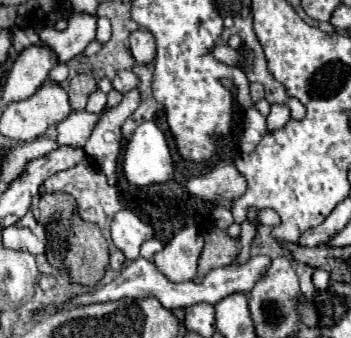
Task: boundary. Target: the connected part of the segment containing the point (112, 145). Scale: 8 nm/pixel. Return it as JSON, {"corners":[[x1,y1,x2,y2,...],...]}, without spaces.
{"corners":[[130,90,118,106,112,106,112,108,106,106,100,112,100,120,98,120,96,128,92,130,88,142,84,144,86,154,96,158,102,172,108,176,110,184,116,182,114,170,116,170,116,158,118,158,118,152,120,152,122,124,138,108,138,102,140,102,140,92]]}

